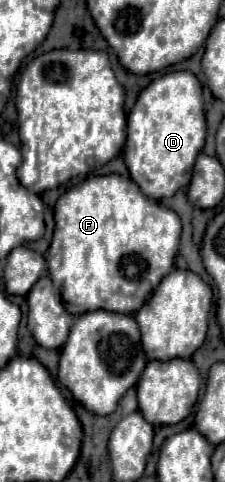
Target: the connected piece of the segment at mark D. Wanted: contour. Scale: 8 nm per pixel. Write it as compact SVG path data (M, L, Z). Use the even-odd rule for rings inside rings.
M172 71L152 81L138 97L136 105L128 115L128 139L124 147L124 159L132 179L138 183L142 193L150 199L172 197L182 187L188 187L192 177L192 165L198 153L204 147L206 137L206 119L204 119L204 101L202 101L202 85L190 71Z

